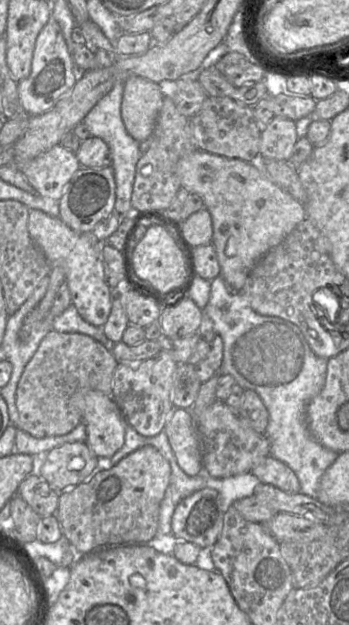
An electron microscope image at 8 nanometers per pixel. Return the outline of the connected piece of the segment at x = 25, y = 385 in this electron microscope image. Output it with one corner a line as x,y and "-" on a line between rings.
50,330
25,366
18,382
16,407
19,419
16,422
16,428
36,438
69,433
83,420
84,399
88,391
97,390
107,396
112,395
113,374
117,365
118,362
109,345
104,345
86,334

